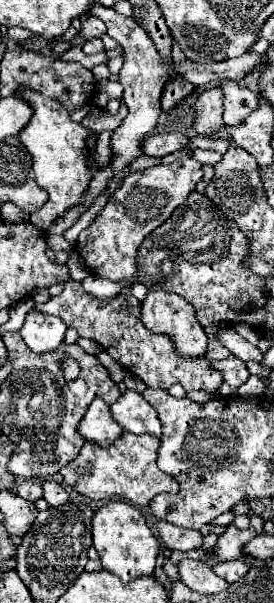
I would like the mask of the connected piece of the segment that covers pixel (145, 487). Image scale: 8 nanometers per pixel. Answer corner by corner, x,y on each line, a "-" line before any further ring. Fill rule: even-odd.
124,431
120,439
114,441
110,447
98,447
96,443
86,441
78,457
60,469
60,475
78,493
90,499
98,501
126,499
132,505
146,507
158,493
178,493
178,483
174,483
174,479
170,479
170,475
160,471
156,465
158,447
160,447
158,437
148,433
134,435
128,431

